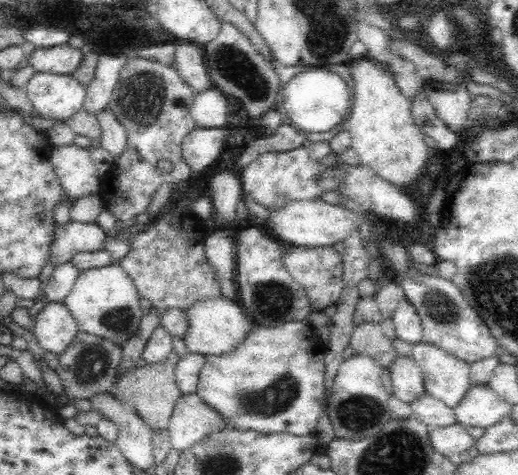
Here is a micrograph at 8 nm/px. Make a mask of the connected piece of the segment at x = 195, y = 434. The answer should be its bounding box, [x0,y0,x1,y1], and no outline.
[169,393,236,454]

